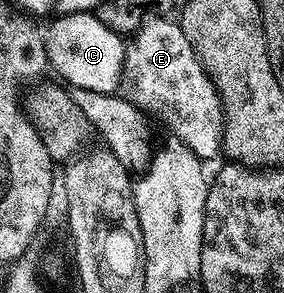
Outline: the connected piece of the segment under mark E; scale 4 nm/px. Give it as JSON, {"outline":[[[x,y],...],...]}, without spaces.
{"outline":[[[153,16],[131,35],[124,58],[122,90],[128,101],[134,103],[141,111],[150,110],[160,115],[172,129],[171,133],[185,142],[201,160],[221,157],[224,145],[224,104],[211,75],[204,70],[204,65],[190,40],[186,40],[186,32],[182,32],[179,21],[169,20],[164,16]]]}

